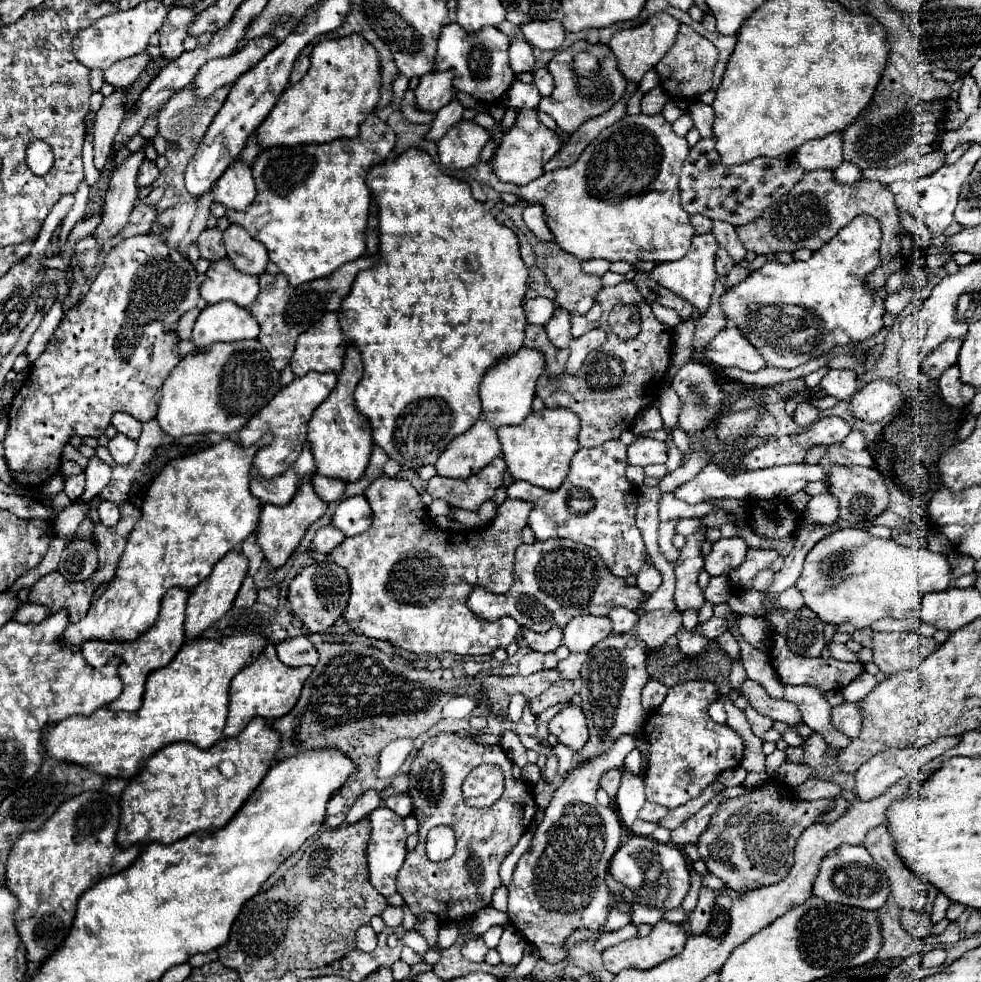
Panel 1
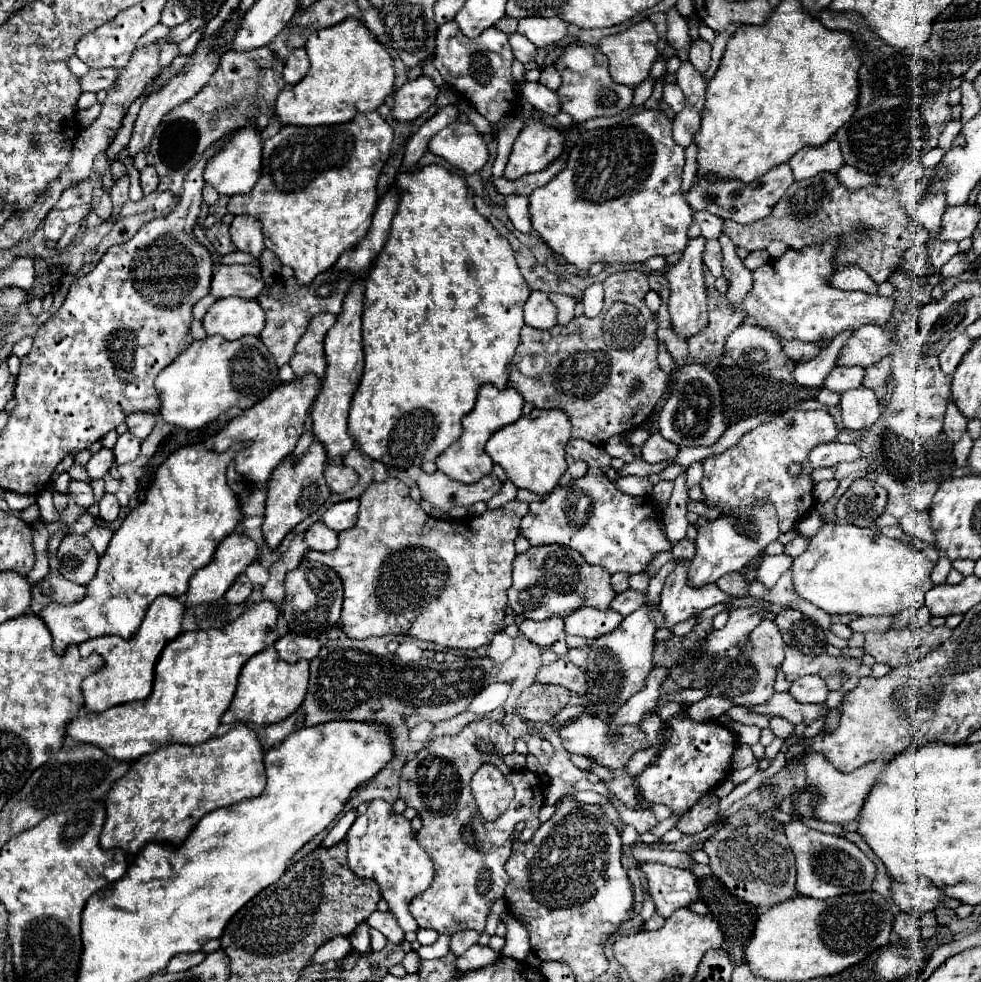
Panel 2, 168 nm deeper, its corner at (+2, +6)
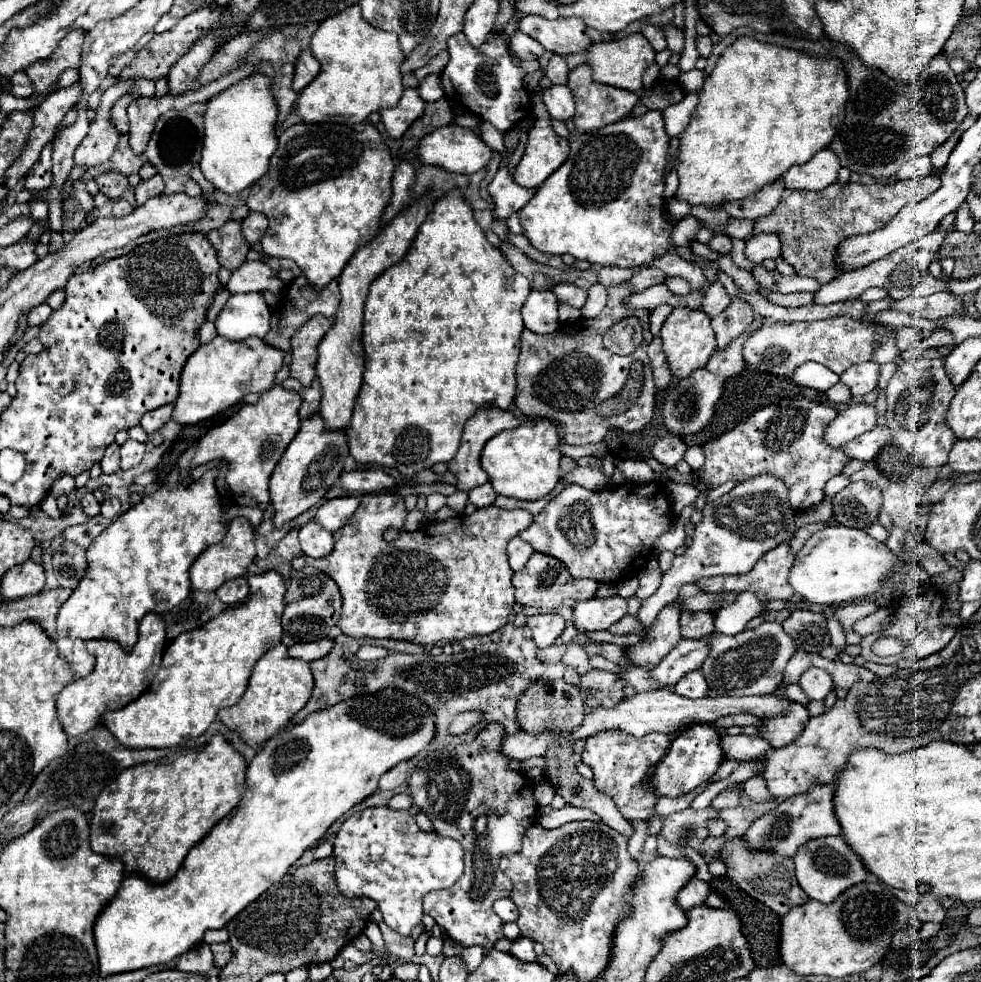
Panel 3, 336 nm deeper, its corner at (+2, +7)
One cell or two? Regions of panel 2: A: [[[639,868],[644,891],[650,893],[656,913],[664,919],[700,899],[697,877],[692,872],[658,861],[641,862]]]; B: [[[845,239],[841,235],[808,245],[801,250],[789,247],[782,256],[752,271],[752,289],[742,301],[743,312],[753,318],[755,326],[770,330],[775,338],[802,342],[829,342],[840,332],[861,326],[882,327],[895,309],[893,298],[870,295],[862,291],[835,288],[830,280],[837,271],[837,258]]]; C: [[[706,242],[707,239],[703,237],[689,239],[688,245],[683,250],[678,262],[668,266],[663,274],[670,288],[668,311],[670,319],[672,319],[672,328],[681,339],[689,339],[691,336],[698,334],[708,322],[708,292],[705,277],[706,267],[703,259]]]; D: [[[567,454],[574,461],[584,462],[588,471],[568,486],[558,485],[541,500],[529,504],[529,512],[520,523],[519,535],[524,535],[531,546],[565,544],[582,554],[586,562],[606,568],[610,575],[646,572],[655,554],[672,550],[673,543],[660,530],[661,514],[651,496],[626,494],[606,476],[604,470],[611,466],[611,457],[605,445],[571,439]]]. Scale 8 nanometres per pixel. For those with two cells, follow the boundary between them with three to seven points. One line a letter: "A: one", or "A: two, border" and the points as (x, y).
A: one
B: one
C: one
D: one

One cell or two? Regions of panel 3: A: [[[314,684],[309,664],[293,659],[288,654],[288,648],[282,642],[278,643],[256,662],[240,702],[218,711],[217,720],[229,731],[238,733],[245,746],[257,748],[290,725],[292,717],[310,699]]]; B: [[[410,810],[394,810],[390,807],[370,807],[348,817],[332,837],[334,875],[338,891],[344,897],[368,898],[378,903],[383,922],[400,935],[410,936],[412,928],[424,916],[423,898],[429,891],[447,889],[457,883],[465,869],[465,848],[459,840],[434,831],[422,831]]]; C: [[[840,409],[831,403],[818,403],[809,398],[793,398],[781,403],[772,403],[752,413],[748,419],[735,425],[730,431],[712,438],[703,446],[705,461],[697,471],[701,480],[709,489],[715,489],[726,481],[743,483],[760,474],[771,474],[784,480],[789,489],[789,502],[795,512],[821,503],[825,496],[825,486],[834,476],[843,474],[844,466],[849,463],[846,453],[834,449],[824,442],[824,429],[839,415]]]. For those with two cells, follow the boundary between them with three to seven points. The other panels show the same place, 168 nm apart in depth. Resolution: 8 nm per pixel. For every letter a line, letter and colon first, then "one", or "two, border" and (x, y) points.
A: one
B: one
C: one

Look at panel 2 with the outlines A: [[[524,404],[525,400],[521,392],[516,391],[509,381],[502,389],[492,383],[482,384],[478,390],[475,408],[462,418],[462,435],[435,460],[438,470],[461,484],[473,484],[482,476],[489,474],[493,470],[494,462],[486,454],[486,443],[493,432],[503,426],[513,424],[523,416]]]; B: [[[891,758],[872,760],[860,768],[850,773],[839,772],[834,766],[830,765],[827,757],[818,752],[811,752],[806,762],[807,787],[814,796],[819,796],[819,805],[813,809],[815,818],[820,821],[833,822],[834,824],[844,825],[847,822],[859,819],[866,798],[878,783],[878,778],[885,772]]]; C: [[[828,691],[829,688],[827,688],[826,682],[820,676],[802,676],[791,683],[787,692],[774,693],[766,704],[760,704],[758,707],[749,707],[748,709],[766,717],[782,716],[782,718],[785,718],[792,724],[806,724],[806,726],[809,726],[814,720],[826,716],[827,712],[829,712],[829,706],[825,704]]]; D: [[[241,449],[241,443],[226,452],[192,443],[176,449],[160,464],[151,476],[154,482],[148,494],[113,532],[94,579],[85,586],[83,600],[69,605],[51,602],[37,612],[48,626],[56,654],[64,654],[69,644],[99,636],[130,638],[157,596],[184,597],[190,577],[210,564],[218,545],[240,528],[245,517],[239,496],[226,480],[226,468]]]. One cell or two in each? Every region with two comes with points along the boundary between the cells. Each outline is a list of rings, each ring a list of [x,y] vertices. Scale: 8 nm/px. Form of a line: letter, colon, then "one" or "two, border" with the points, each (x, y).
A: one
B: one
C: two, border (787, 690), (798, 702), (824, 703)
D: one

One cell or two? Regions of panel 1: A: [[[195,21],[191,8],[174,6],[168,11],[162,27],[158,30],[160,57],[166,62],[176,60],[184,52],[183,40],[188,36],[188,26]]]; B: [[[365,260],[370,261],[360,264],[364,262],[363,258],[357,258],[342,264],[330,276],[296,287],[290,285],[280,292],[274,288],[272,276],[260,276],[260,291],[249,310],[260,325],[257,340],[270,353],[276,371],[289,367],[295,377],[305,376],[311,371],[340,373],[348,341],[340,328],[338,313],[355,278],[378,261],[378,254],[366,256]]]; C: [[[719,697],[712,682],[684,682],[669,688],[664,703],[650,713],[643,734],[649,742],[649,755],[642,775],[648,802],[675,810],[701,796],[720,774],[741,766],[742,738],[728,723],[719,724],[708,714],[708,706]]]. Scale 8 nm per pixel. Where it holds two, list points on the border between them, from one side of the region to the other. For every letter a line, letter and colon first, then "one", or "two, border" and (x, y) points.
A: one
B: two, border (337, 313), (335, 311), (328, 311), (296, 339), (289, 366)
C: one

